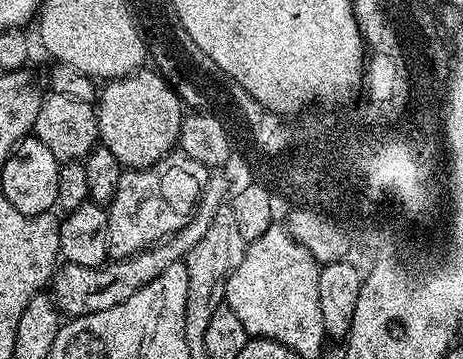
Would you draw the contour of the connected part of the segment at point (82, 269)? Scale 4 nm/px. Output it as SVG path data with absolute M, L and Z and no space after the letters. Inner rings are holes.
M211 178L206 188L202 190L202 198L199 199L193 215L175 235L163 239L161 243L153 247L138 251L135 255L129 255L127 259L114 259L107 261L100 267L88 265L72 265L63 262L55 270L52 280L52 298L63 316L70 319L79 319L88 313L100 313L100 309L112 309L112 305L120 305L120 301L128 301L132 293L140 293L148 281L156 281L164 269L173 263L181 263L189 251L196 249L196 244L208 233L208 225L212 225L212 217L224 206L228 199L226 183L222 179Z

